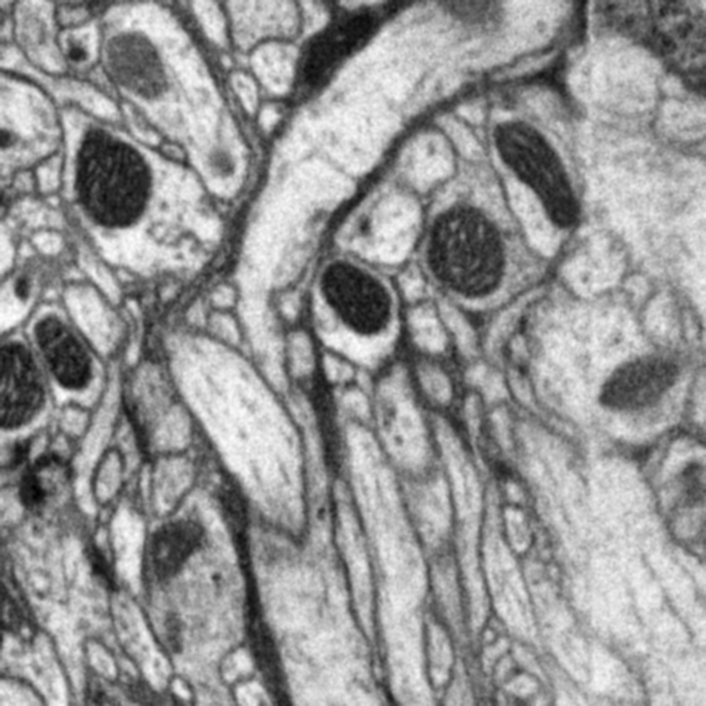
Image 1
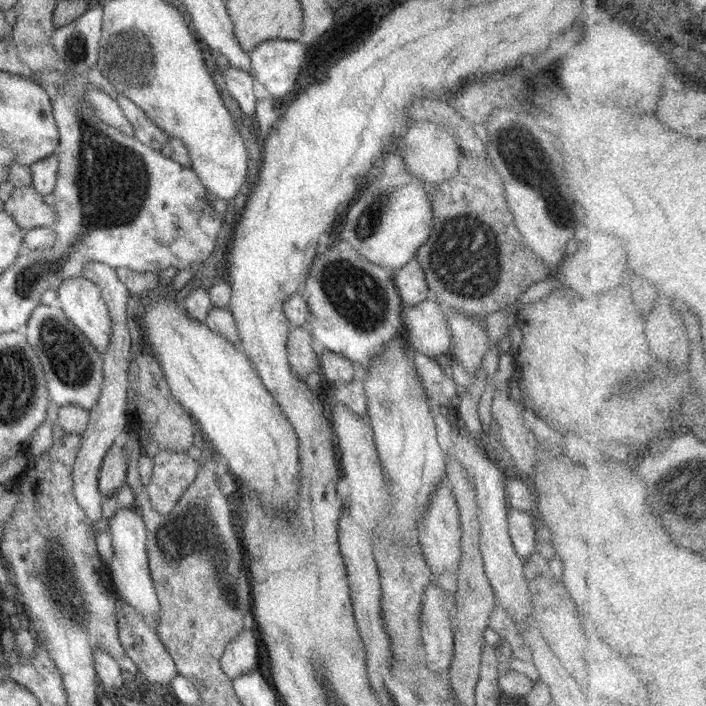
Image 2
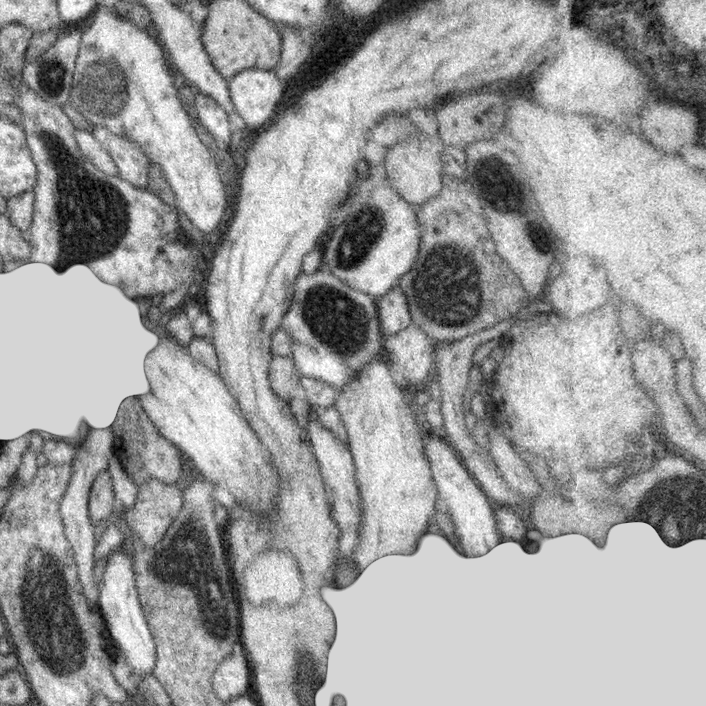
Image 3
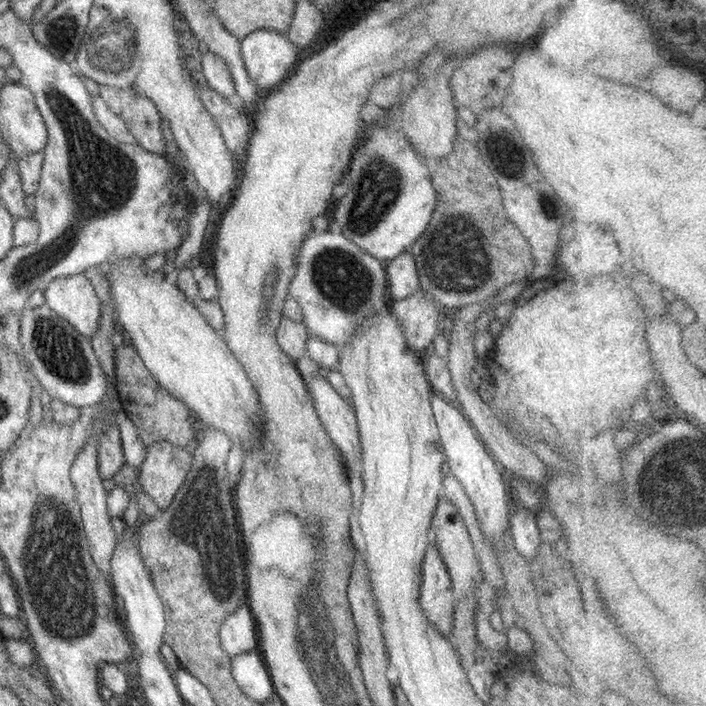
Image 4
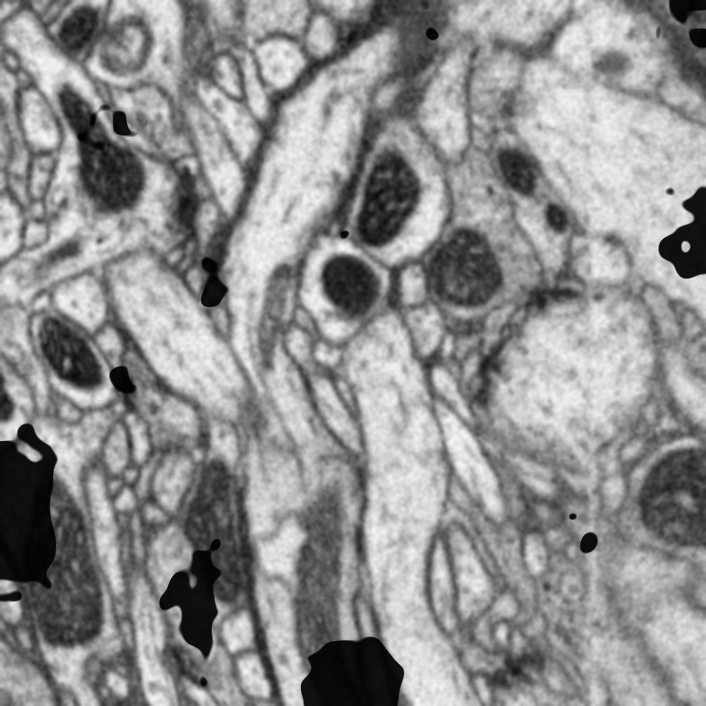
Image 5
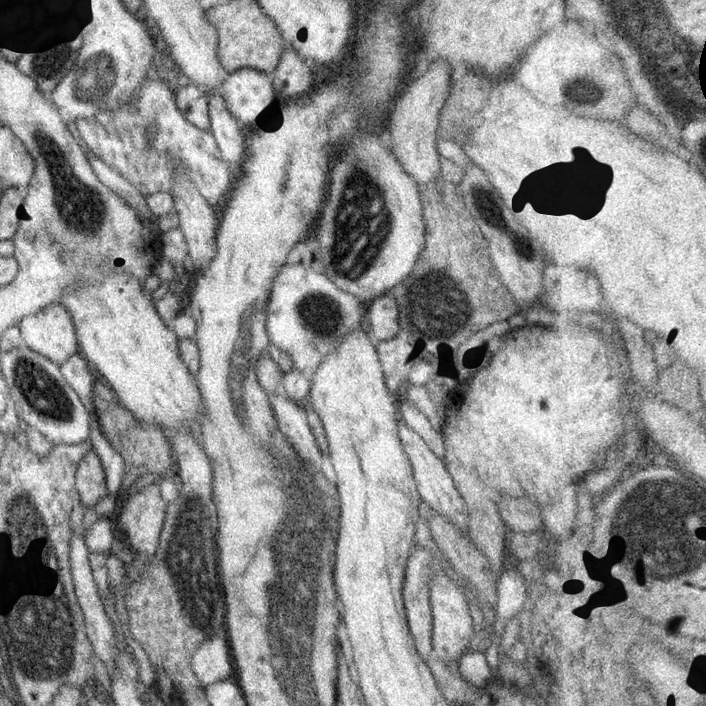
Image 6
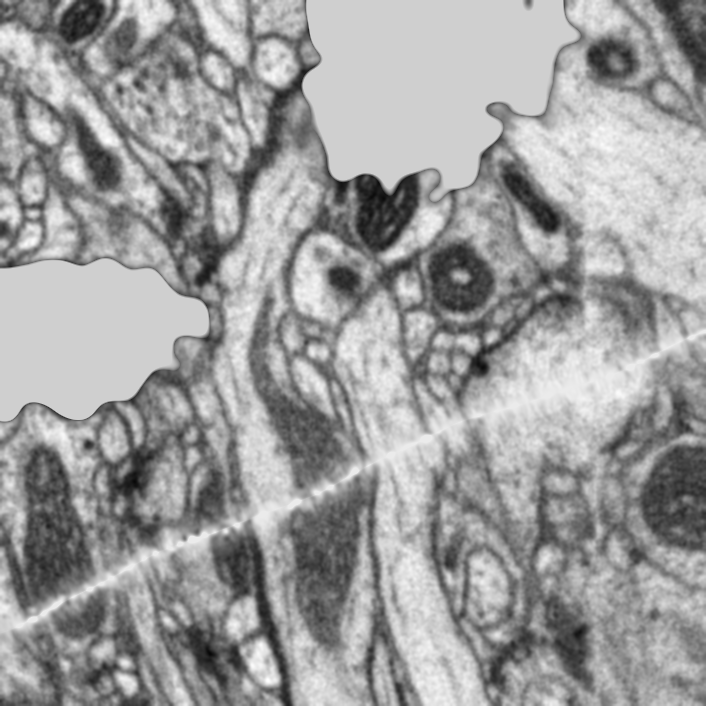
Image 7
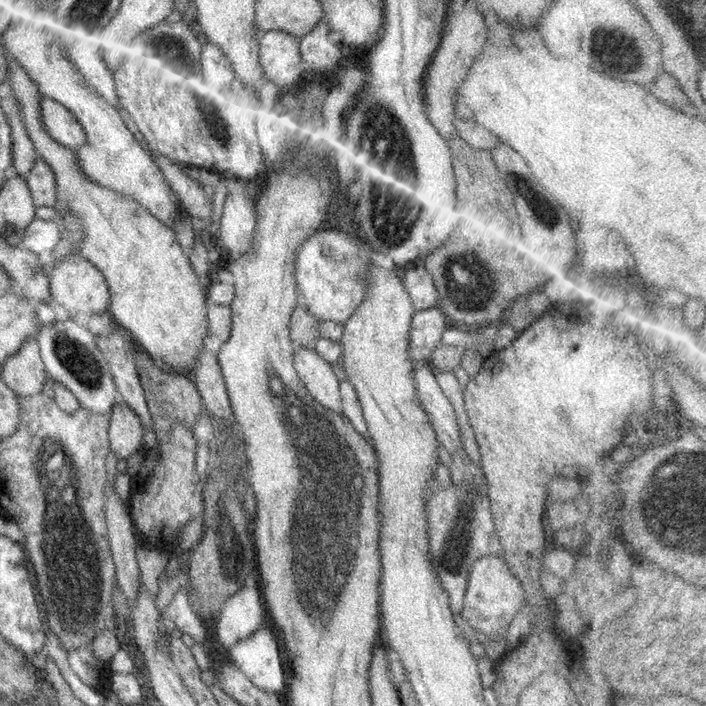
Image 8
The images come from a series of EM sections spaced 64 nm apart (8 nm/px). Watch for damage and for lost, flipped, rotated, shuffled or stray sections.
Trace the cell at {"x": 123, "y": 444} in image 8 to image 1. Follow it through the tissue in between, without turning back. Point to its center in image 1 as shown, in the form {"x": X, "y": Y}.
{"x": 109, "y": 480}

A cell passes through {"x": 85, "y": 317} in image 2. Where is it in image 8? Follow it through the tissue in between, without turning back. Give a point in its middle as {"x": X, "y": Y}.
{"x": 76, "y": 284}

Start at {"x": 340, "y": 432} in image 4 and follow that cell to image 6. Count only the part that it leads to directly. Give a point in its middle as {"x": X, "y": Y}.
{"x": 292, "y": 419}

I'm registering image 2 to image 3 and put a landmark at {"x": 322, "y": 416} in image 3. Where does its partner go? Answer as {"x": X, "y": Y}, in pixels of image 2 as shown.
{"x": 338, "y": 387}

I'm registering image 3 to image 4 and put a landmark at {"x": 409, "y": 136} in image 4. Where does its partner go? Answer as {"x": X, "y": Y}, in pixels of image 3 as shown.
{"x": 400, "y": 172}

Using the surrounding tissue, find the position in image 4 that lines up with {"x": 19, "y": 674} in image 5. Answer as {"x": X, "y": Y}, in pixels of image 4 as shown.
{"x": 17, "y": 672}

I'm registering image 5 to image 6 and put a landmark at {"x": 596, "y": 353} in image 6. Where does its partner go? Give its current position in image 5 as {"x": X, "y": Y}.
{"x": 625, "y": 322}

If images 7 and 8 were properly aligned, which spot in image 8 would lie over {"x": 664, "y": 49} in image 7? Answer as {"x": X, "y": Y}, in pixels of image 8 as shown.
{"x": 666, "y": 45}

